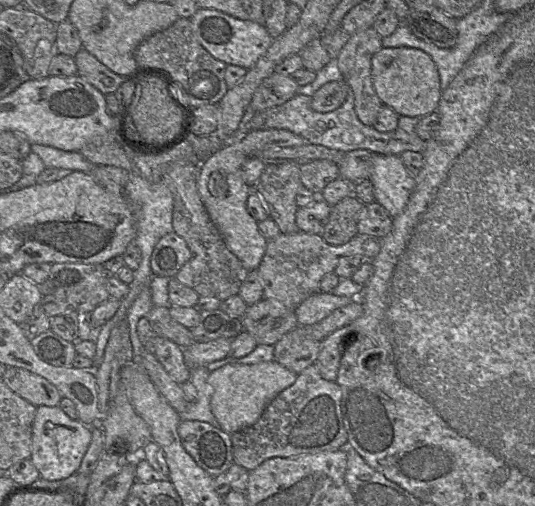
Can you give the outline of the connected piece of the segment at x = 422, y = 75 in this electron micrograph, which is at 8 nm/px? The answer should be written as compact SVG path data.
M411 47L382 48L372 57L371 72L378 97L399 116L422 118L437 110L442 96L439 72L424 51Z

